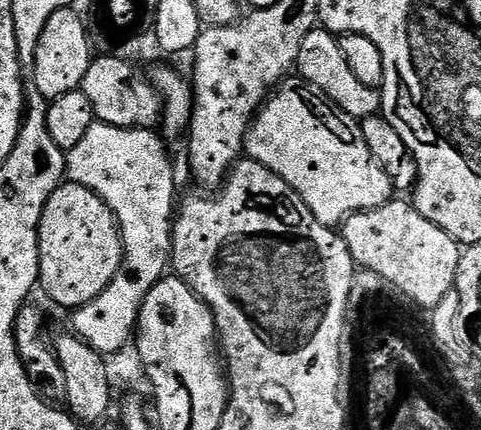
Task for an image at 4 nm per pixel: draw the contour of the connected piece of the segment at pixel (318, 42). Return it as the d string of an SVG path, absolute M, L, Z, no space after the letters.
M316 28L309 32L309 36L305 36L305 40L301 40L301 52L297 52L295 70L298 77L316 86L328 98L331 105L348 114L350 118L362 120L374 118L380 113L380 91L369 88L361 84L361 80L357 80L357 75L349 68L345 56L341 53L338 37L329 31Z

